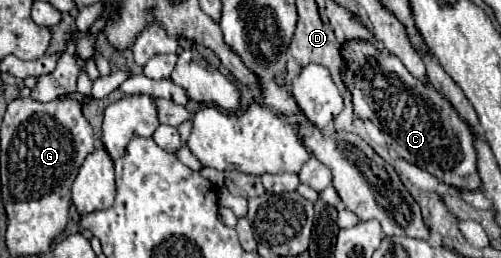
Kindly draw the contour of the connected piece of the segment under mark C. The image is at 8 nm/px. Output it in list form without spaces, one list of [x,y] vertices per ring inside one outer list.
[[[354,38],[354,42],[346,42],[346,46],[342,46],[342,60],[342,82],[352,94],[354,114],[374,122],[400,158],[422,166],[422,170],[460,192],[482,188],[474,134],[442,92],[426,82],[418,82],[418,78],[402,66],[400,58],[386,54],[386,50],[380,50],[368,40],[358,42],[358,38]]]

